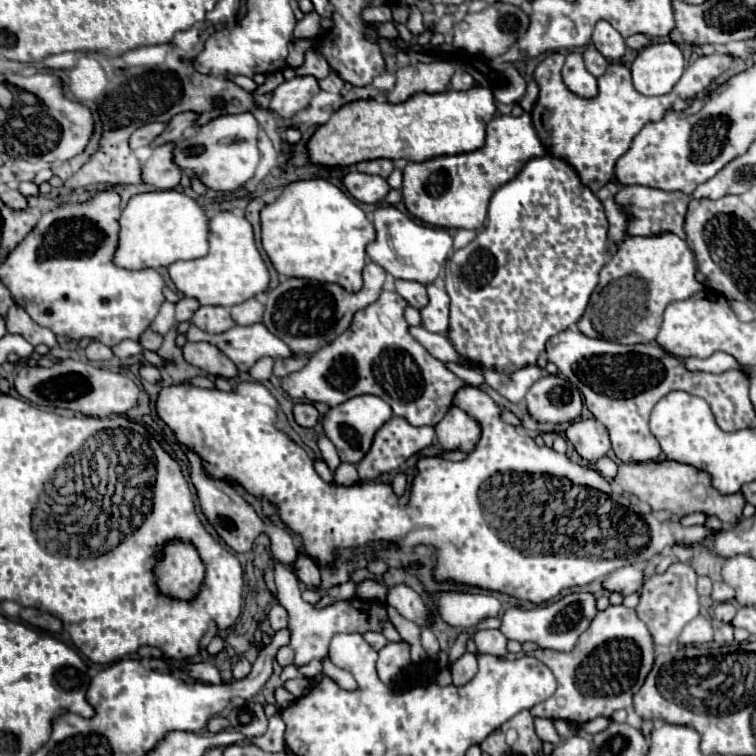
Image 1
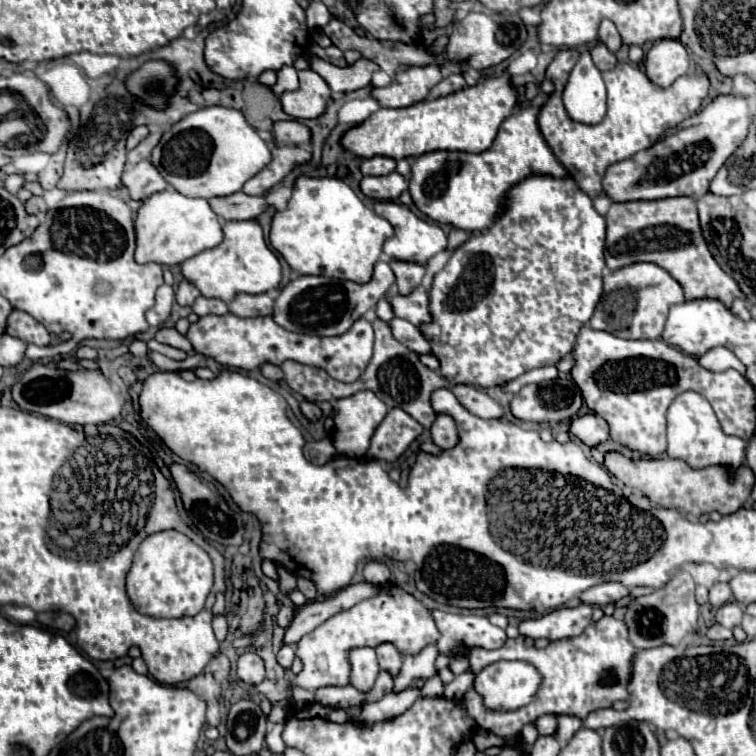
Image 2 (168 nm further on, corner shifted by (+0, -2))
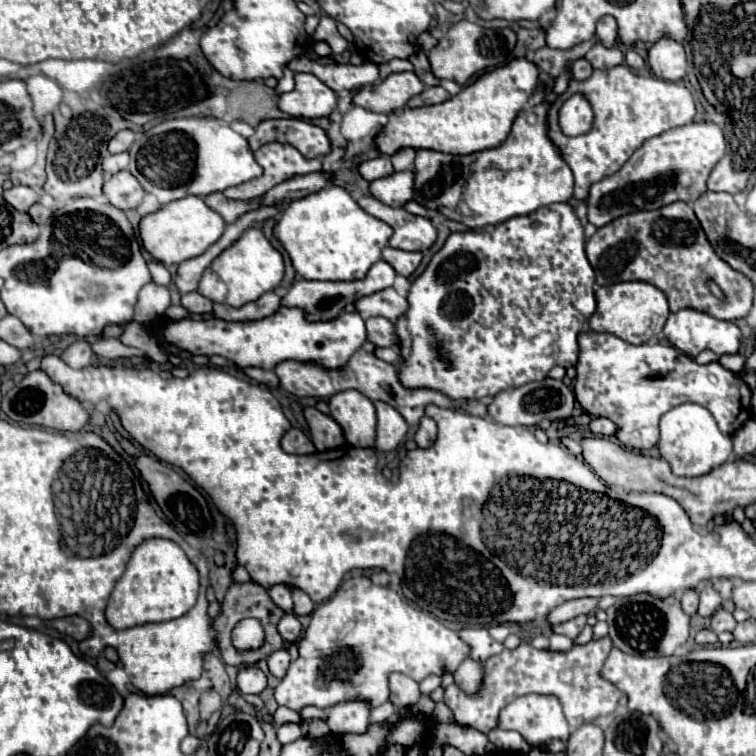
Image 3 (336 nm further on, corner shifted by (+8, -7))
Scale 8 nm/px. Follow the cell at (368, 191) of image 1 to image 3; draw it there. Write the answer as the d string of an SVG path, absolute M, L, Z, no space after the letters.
M401 171L375 179L369 183L369 191L375 199L389 207L403 207L409 199L413 199L413 171Z

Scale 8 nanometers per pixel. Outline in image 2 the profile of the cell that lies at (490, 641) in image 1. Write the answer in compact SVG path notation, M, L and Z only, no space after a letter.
M603 616L597 624L591 624L583 634L549 642L549 646L545 648L525 646L525 638L519 636L507 640L507 646L499 650L471 650L467 670L475 676L483 670L483 666L499 660L523 660L535 666L543 680L539 684L535 700L513 712L489 710L483 702L483 696L475 692L473 686L463 694L461 706L481 728L507 740L515 738L525 724L535 722L543 714L573 714L583 720L593 710L609 708L617 700L627 700L627 682L631 678L633 654L635 646L631 646L627 638L627 626L623 626L623 620L615 620L613 616Z

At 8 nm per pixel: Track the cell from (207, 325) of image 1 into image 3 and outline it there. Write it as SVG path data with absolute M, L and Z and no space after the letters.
M197 291L183 295L183 297L181 297L181 305L183 305L189 313L197 313L197 315L207 315L207 313L213 311L211 299L199 295Z

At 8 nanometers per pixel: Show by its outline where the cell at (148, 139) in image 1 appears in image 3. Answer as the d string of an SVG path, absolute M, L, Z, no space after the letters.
M119 131L111 141L109 141L109 151L111 153L123 153L123 151L129 151L131 143L135 141L135 133L133 131Z

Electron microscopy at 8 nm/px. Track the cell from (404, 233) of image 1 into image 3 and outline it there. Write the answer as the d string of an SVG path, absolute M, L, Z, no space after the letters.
M365 195L359 199L359 205L369 215L385 221L389 227L393 227L393 235L389 239L389 245L401 251L425 251L429 249L435 239L437 231L433 223L425 217L417 217L407 213L405 209L395 209L389 205L383 205L371 195Z

